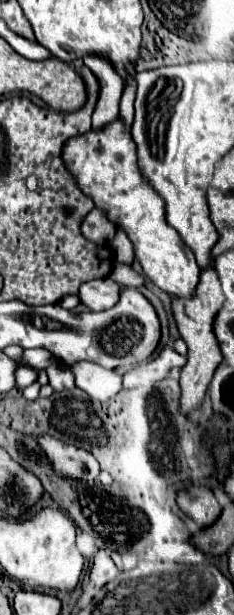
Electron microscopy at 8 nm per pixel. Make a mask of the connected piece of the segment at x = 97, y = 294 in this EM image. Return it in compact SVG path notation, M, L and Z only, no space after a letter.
M110 277L104 279L92 279L80 287L80 301L90 311L104 311L118 303L122 285L112 281Z

